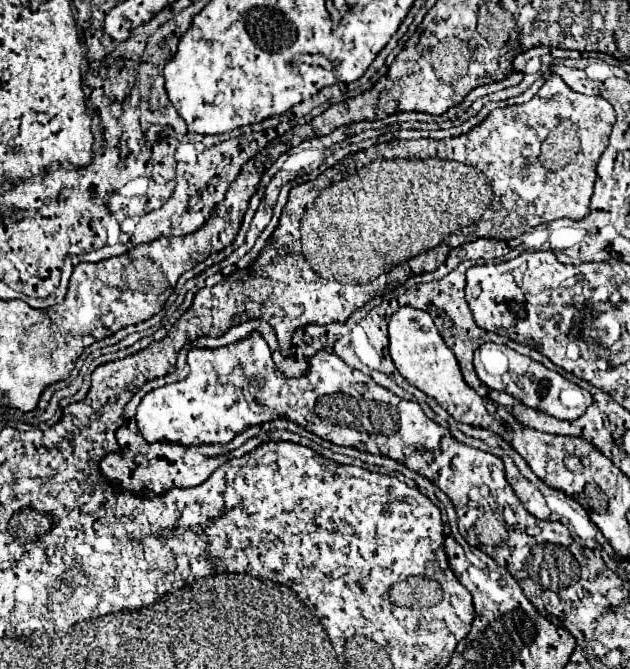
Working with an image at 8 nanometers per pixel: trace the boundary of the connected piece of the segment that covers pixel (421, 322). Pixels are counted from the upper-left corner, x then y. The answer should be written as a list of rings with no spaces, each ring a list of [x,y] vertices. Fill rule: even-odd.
[[[401,306],[389,320],[389,352],[393,364],[397,366],[399,374],[413,386],[417,386],[427,396],[435,398],[441,408],[445,408],[457,422],[473,424],[473,426],[489,426],[493,428],[493,416],[487,412],[491,410],[491,400],[485,402],[475,390],[467,386],[461,376],[459,364],[455,354],[447,348],[443,338],[437,332],[433,318],[417,310],[413,306]]]

